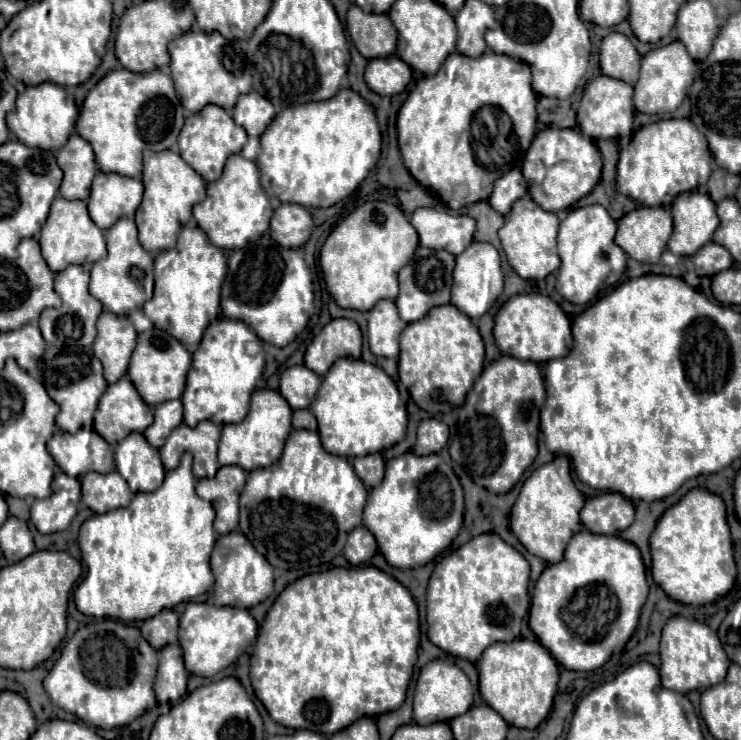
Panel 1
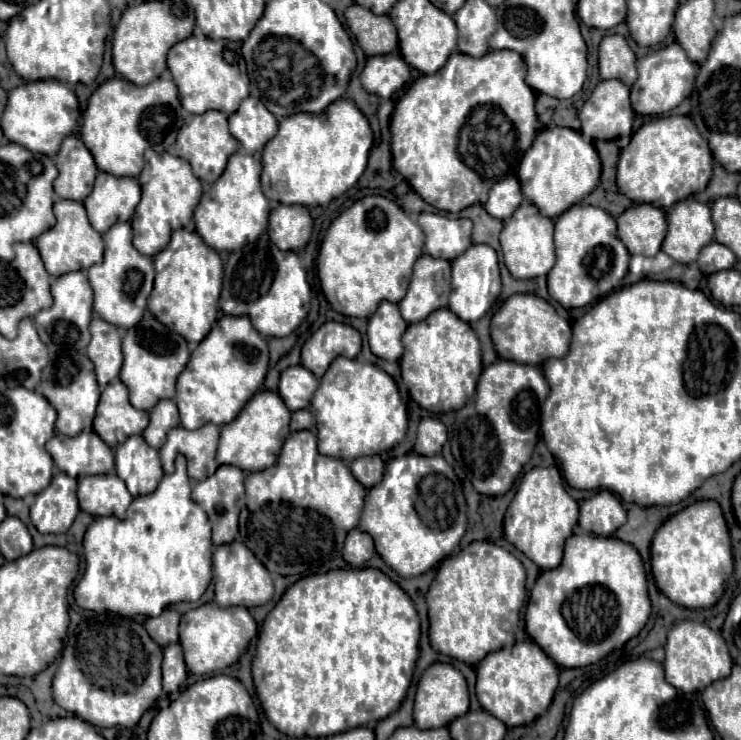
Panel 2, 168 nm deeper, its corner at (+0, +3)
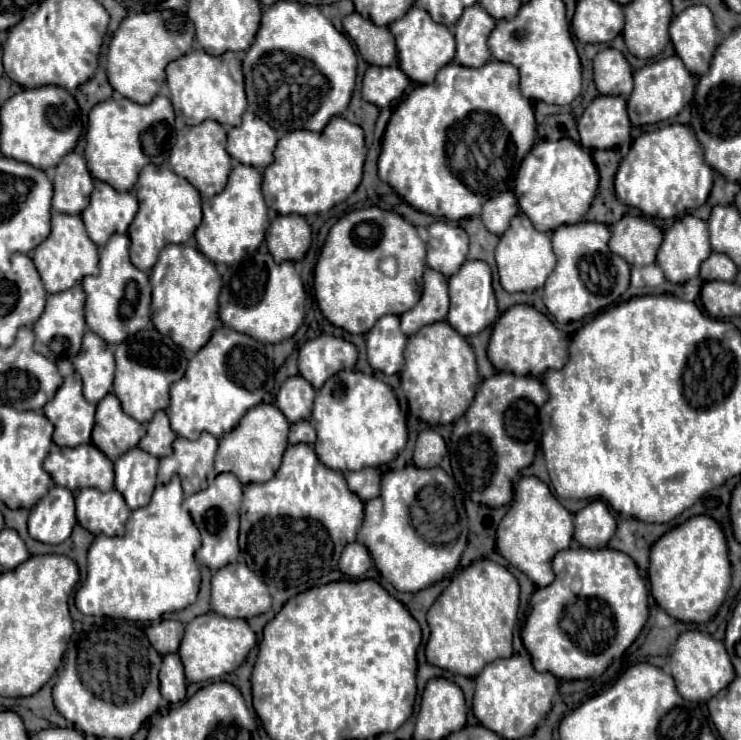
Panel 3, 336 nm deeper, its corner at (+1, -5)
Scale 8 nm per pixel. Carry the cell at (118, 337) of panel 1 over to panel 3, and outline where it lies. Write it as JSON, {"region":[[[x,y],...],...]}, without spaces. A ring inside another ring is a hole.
{"region":[[[88,331],[82,341],[82,351],[74,357],[74,367],[84,381],[84,397],[98,403],[112,391],[114,353],[106,341]]]}

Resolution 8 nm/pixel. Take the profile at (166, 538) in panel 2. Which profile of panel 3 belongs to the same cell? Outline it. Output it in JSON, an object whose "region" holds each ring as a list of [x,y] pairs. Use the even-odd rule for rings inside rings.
{"region":[[[174,475],[170,483],[155,488],[146,507],[130,515],[124,537],[96,535],[88,549],[88,577],[74,597],[80,613],[154,621],[164,613],[186,609],[196,601],[200,565],[194,553],[200,547],[200,531],[182,503],[184,491],[180,477]]]}

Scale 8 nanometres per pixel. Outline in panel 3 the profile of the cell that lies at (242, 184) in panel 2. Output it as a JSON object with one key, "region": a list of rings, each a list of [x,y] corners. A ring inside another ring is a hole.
{"region":[[[236,163],[230,171],[228,185],[222,193],[202,201],[204,219],[200,223],[200,245],[198,249],[214,263],[234,265],[242,257],[256,252],[266,237],[268,207],[262,195],[262,173],[256,167]]]}

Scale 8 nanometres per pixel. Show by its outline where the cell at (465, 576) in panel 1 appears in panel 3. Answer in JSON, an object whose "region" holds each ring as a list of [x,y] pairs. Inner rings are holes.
{"region":[[[490,559],[472,561],[468,567],[460,569],[426,615],[430,625],[430,639],[426,643],[428,663],[458,675],[476,677],[486,663],[510,657],[518,595],[518,579],[506,567]]]}

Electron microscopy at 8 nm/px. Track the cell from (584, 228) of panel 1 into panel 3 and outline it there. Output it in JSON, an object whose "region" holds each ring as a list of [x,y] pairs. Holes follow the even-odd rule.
{"region":[[[594,221],[562,225],[552,233],[552,247],[558,257],[558,265],[544,285],[544,303],[558,323],[578,321],[590,313],[614,305],[628,289],[630,265],[608,249],[608,239],[610,227]]]}

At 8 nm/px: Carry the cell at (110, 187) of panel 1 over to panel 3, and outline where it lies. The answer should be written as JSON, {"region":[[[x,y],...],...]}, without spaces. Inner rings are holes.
{"region":[[[94,181],[90,205],[82,211],[88,237],[104,245],[110,235],[126,233],[138,211],[138,201],[128,191],[116,191],[104,181]]]}

